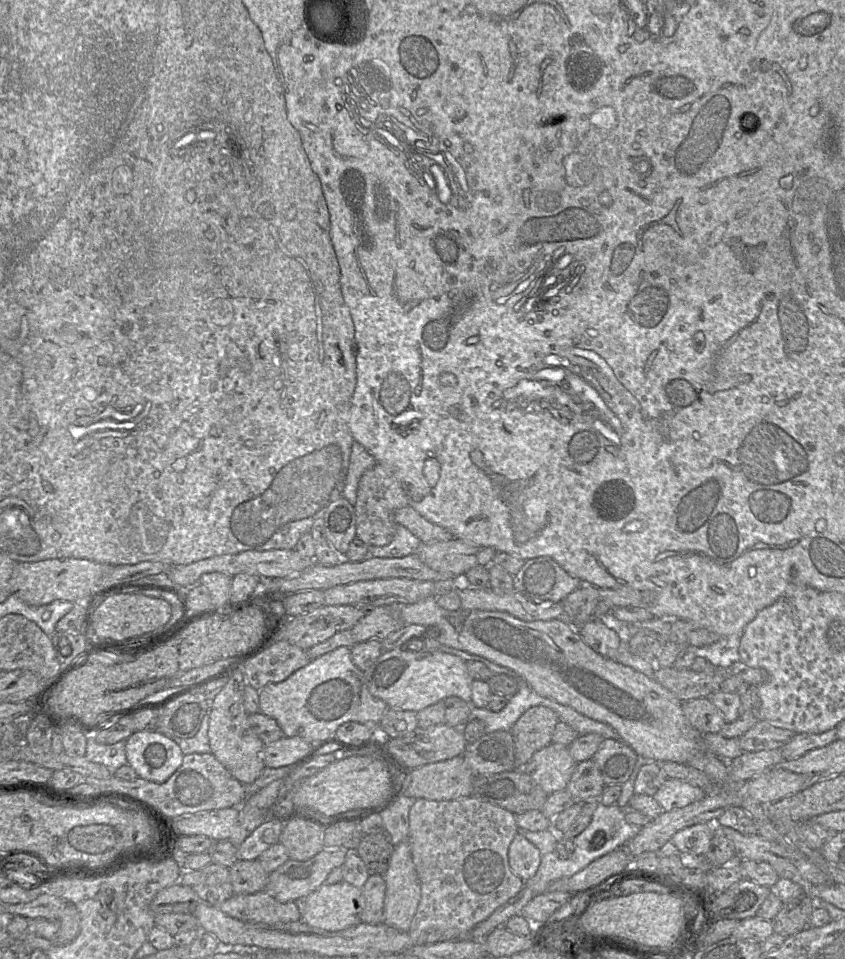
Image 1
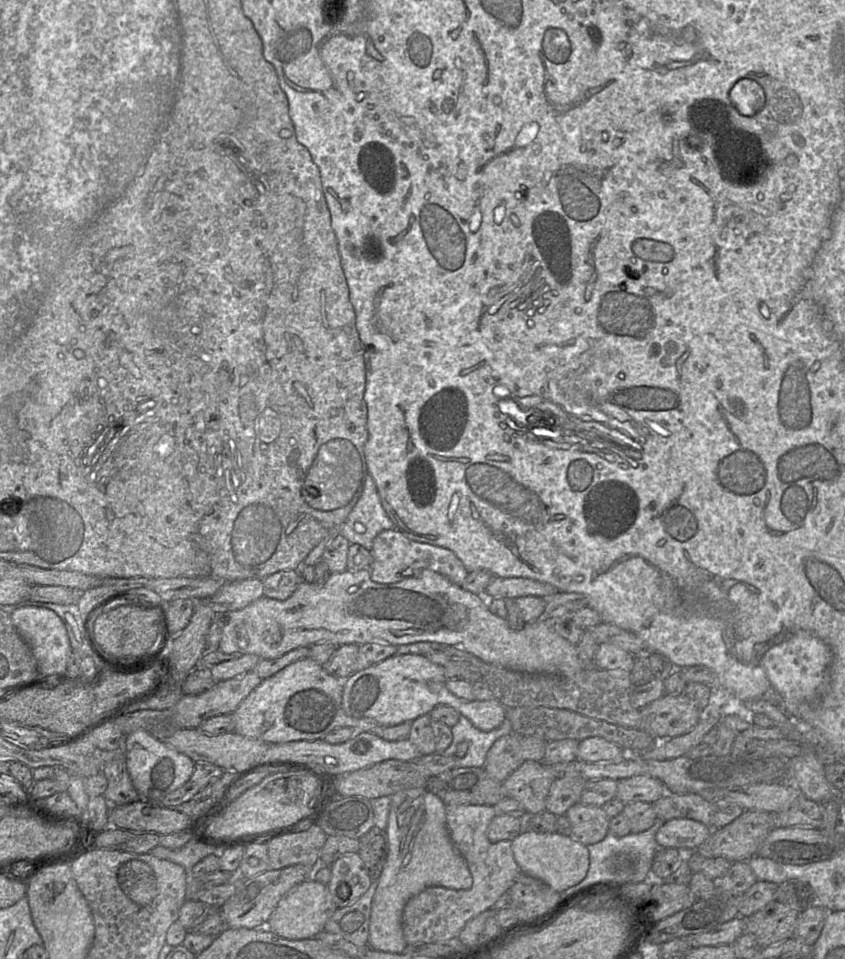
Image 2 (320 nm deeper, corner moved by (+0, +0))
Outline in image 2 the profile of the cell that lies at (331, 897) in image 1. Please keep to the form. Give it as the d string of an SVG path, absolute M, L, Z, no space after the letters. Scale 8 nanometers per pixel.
M309 878L290 890L278 903L265 927L286 939L298 940L324 932L327 920L338 909L331 899L327 885Z

